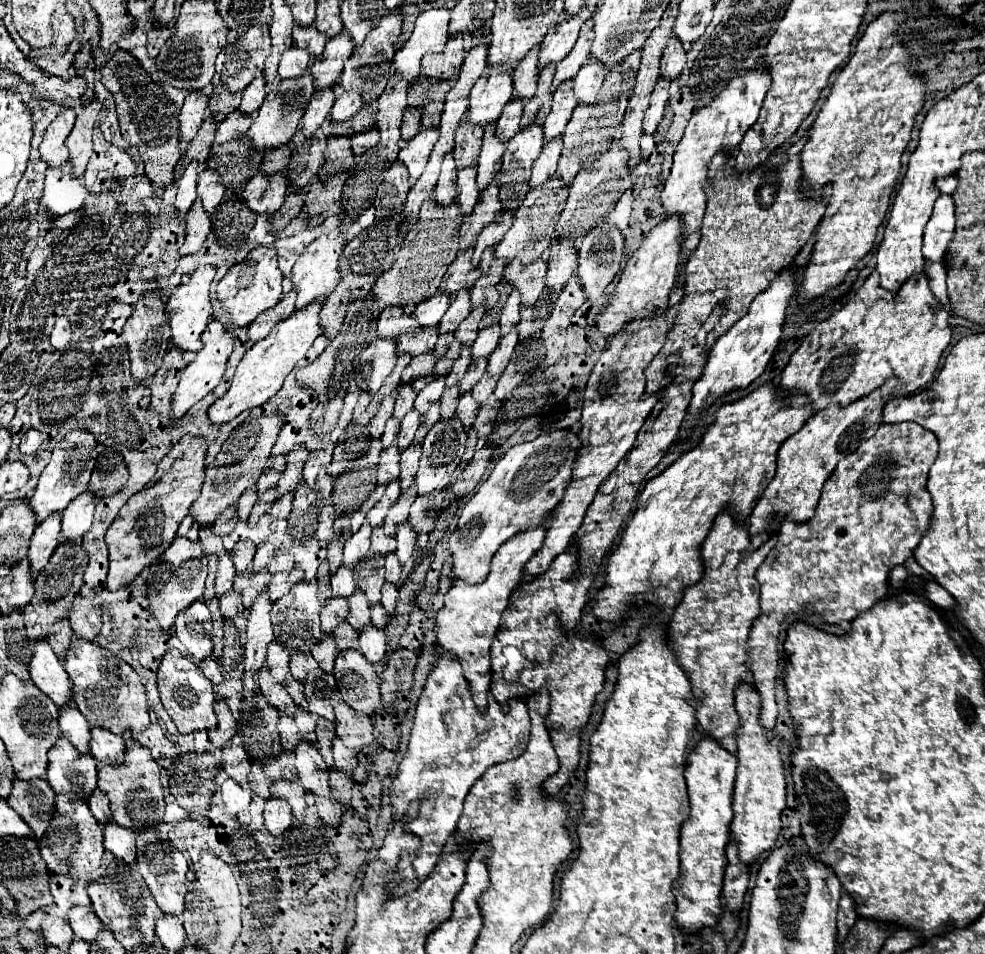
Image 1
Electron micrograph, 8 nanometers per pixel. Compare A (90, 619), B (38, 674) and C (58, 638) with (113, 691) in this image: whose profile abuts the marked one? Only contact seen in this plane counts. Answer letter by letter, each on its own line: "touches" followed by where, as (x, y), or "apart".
A: touches (85, 639)
B: touches (69, 681)
C: touches (68, 650)

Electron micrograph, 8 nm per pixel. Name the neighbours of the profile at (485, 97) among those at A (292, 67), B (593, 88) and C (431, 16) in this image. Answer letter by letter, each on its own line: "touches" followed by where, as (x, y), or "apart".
A: apart
B: apart
C: apart

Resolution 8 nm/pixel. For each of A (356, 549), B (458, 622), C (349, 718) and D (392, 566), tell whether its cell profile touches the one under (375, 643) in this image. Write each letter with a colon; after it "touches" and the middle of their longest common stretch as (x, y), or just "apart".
A: apart
B: apart
C: apart
D: apart

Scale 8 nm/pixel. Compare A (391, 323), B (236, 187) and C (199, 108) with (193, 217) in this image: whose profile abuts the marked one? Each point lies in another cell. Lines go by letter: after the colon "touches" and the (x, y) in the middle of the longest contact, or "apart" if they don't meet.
A: apart
B: apart
C: apart

